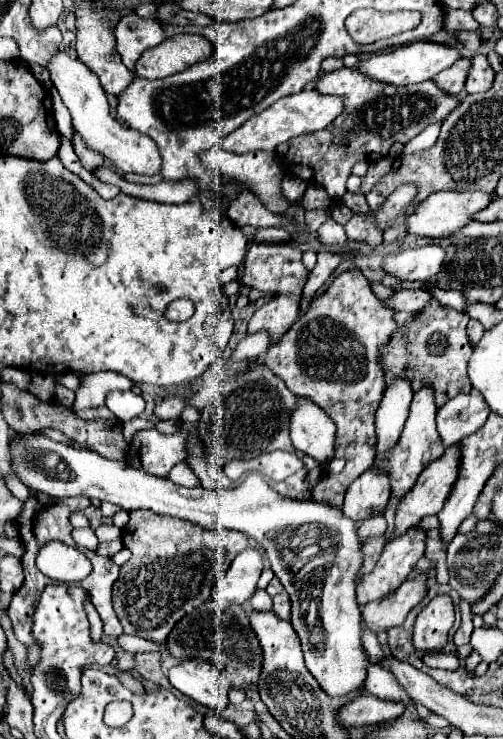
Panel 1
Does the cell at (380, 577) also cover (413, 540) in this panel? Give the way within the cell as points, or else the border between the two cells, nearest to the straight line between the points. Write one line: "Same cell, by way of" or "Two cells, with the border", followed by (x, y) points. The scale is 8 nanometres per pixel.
Same cell, by way of (385, 573), (410, 557)

